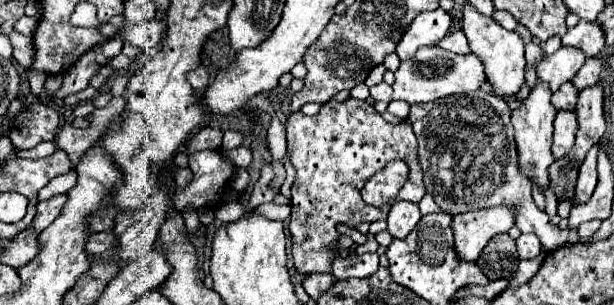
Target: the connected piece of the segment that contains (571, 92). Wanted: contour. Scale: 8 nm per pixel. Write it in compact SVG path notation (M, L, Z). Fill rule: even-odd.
M573 81L563 83L553 93L553 105L557 109L575 109L575 105L577 105L577 87L573 85Z

